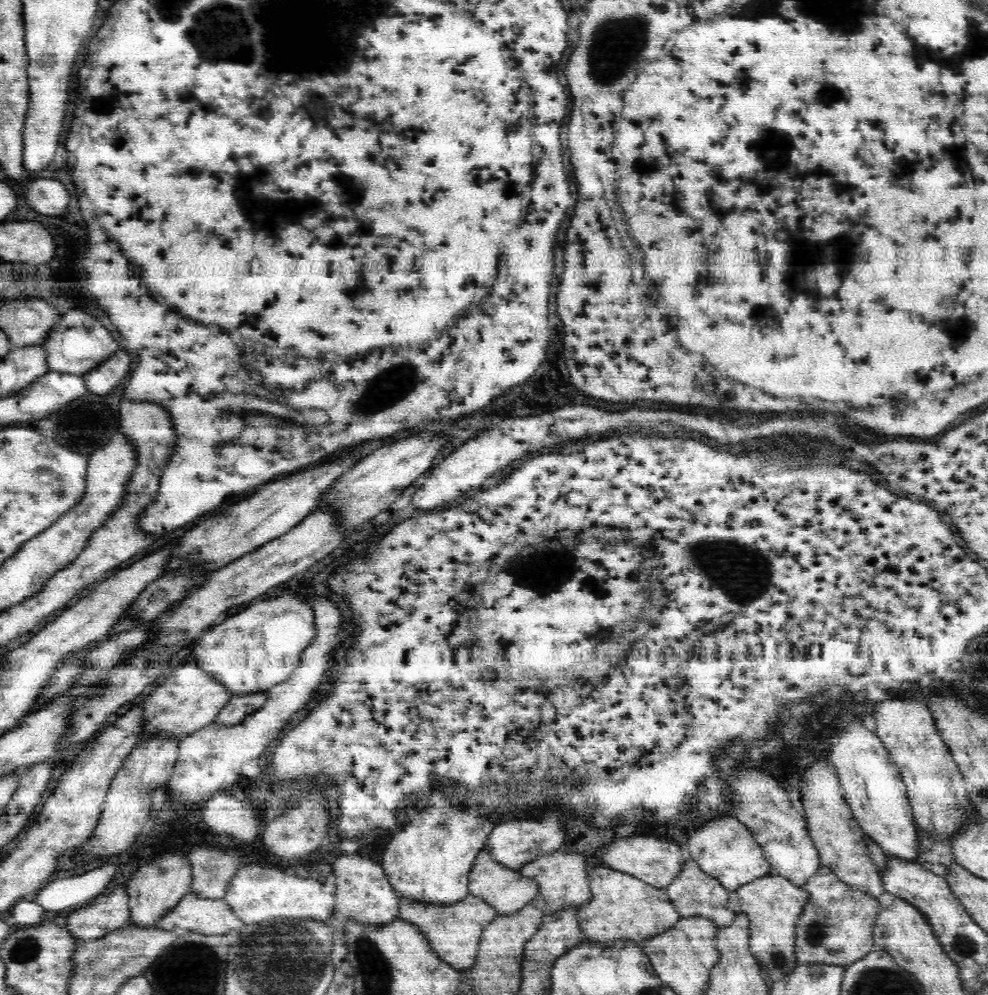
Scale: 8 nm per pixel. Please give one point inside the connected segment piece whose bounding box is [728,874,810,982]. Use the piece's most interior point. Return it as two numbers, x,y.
773,905

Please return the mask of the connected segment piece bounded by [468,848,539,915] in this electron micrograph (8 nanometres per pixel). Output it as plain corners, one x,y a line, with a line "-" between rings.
482,849
469,875
468,892
478,896
498,911
498,915
509,915
526,906
538,893
538,883
522,876
519,870
511,870
492,859
488,849

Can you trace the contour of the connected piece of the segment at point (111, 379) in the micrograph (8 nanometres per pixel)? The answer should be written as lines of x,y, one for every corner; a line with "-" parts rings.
118,350
110,360
83,374
87,390
93,394
108,394
110,390
120,387
120,380
132,370
132,358

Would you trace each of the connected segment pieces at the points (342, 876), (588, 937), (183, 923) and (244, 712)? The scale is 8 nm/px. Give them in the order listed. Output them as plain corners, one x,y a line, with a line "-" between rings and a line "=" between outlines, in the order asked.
358,851
342,852
337,856
333,870
336,877
336,890
333,895
335,908
347,920
358,921
362,925
385,925
398,917
399,896
394,893
392,885
388,883
387,875
380,863
=
600,866
589,870
589,880
591,899
577,908
578,922
586,942
612,948
614,944
630,940
642,947
648,938
672,928
680,918
665,889
658,889
636,876
=
191,890
158,920
157,926
168,931
188,930
203,936
222,936
230,930
240,932
245,924
225,899
198,897
=
267,691
233,696
216,714
214,722
228,726
238,724
243,718
256,712
256,709
262,708
266,698
268,698

